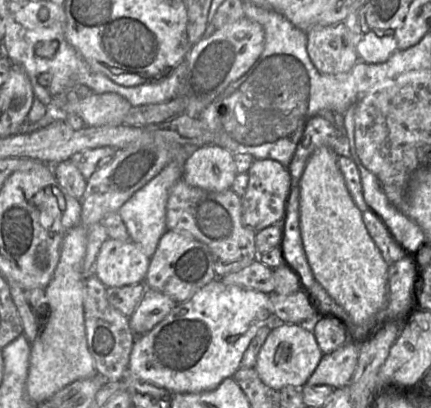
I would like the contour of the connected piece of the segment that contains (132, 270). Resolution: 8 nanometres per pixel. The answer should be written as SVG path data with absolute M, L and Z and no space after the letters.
M108 238L97 255L93 273L106 288L133 285L145 282L150 260L133 241Z

